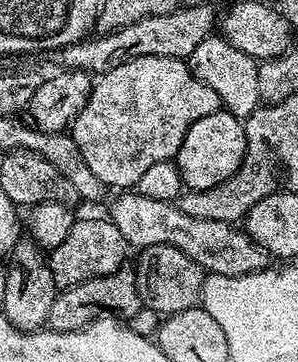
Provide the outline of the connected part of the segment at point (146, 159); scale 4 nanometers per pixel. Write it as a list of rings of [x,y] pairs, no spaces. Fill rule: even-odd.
[[[139,56],[94,81],[91,96],[73,121],[71,133],[83,160],[106,188],[133,188],[147,168],[176,159],[183,136],[195,120],[220,109],[219,96],[193,75],[186,59]]]

